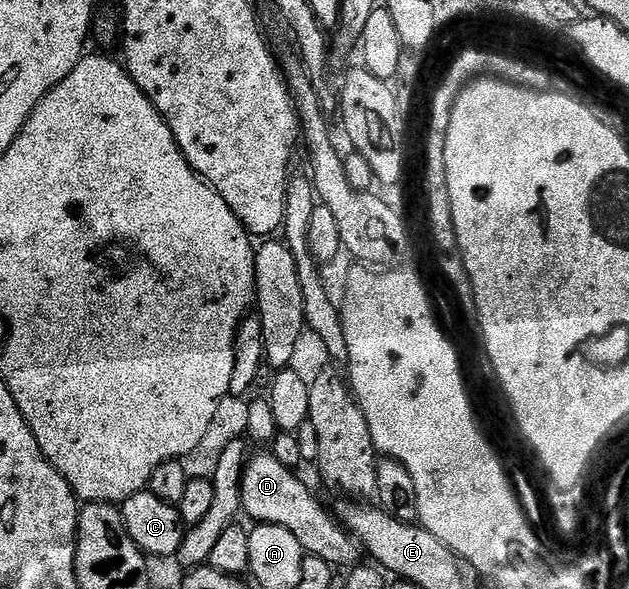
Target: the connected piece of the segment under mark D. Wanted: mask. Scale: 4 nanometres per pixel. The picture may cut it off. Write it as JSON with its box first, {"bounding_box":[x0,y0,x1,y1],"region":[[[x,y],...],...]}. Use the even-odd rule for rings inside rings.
{"bounding_box":[242,450,364,570],"region":[[[262,450],[259,456],[251,455],[246,461],[246,469],[242,471],[242,512],[251,516],[251,521],[259,524],[271,524],[272,526],[284,526],[284,530],[289,530],[295,536],[296,542],[300,542],[303,552],[307,556],[324,558],[335,570],[353,569],[361,565],[364,560],[364,549],[333,515],[326,513],[326,508],[310,493],[310,488],[298,477],[299,473],[295,469],[284,466],[269,451]]]}

